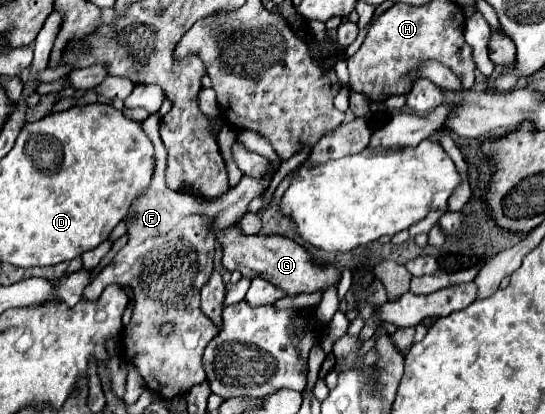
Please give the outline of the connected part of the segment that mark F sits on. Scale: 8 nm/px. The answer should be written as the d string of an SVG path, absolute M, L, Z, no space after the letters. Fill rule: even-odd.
M158 112L150 114L140 124L142 124L142 130L146 132L146 136L154 144L156 164L154 164L152 182L136 198L136 202L132 202L132 208L128 210L128 218L126 218L128 244L114 256L114 260L92 282L96 284L96 288L102 288L102 278L116 278L116 280L120 280L120 284L126 284L126 286L132 288L132 292L136 296L136 302L134 302L134 310L132 310L132 320L122 330L124 360L132 362L138 368L140 376L146 382L146 388L150 388L152 392L158 392L164 398L176 398L176 396L180 396L180 390L188 390L194 384L200 384L200 382L206 380L206 374L204 374L204 368L202 368L202 354L204 354L206 344L218 334L218 326L212 320L208 320L208 316L200 308L200 288L208 282L208 278L210 278L210 274L214 270L216 238L212 238L212 234L216 234L216 230L220 230L224 226L230 226L230 224L238 222L248 212L248 204L256 196L262 196L266 192L266 188L270 186L272 176L264 176L264 178L242 176L240 184L236 188L228 190L228 194L224 194L224 198L196 202L196 198L192 198L190 194L174 192L164 182L166 148L164 148L164 144L160 140L160 134L158 134L158 124L160 124ZM164 324L174 324L170 334L160 332L160 328ZM184 336L198 336L198 344L194 348L188 348L184 344Z

